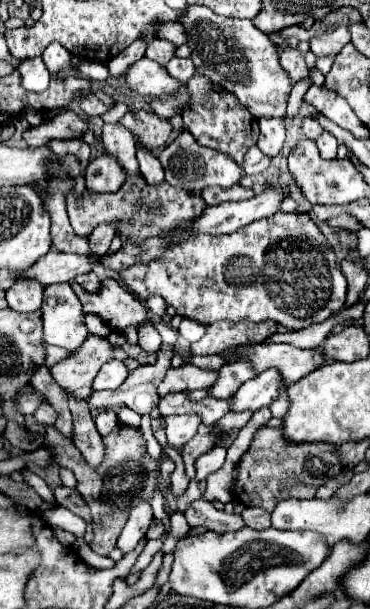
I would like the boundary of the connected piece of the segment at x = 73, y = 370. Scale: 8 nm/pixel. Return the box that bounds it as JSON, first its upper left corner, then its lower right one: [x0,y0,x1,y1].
[50,334,138,400]

